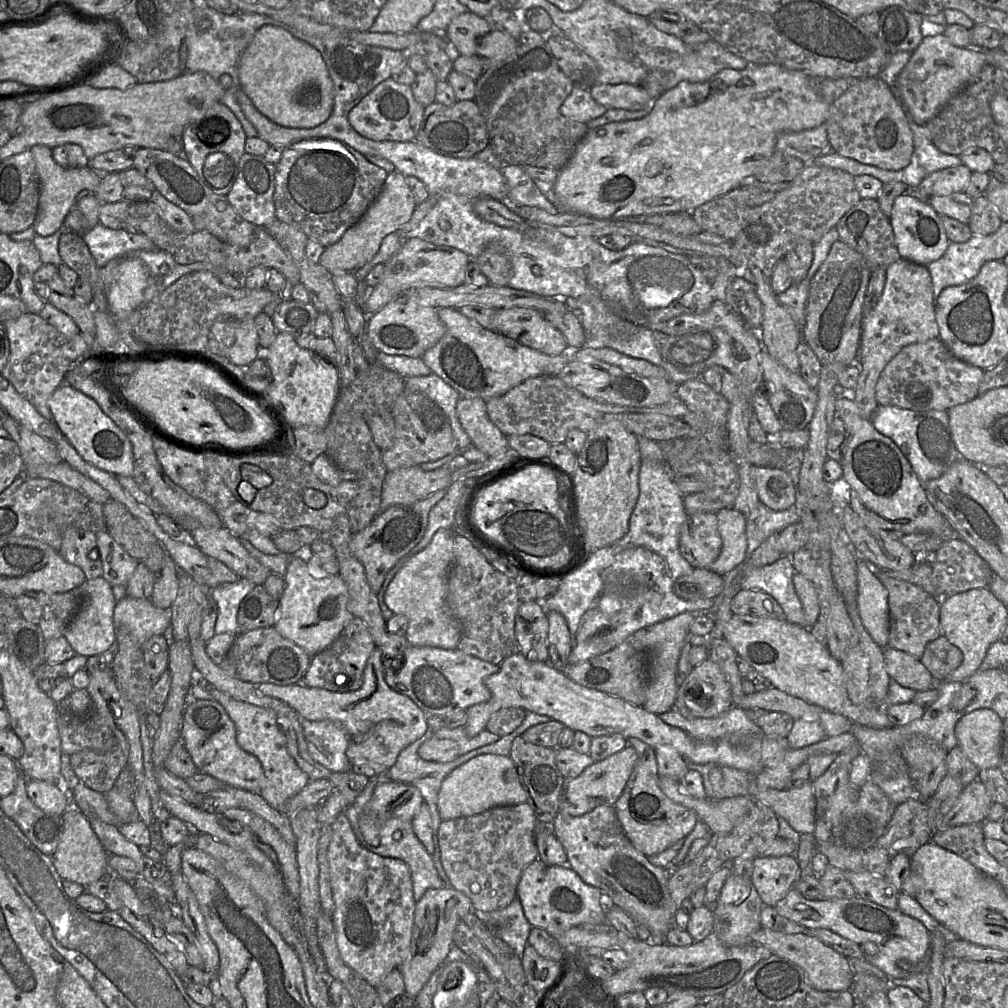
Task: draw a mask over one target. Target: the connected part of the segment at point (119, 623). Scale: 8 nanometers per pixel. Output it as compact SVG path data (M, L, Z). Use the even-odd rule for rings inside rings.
M129 595L117 601L114 610L116 630L128 628L141 646L152 636L168 634L171 618L170 609L158 608L148 599Z

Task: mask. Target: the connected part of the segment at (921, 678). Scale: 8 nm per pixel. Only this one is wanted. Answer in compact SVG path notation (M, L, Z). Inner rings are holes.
M889 646L884 648L883 657L889 677L899 685L915 691L933 687L935 679L919 659Z

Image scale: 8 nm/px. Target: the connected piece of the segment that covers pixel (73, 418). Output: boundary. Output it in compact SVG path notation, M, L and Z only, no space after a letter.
M63 383L50 396L48 406L52 413L52 421L59 432L86 462L114 476L132 477L134 470L132 444L95 400Z

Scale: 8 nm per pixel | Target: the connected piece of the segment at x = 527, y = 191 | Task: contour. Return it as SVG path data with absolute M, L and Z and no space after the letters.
M505 164L502 169L511 203L535 206L549 213L556 213L559 209L545 197L531 177L520 164Z

